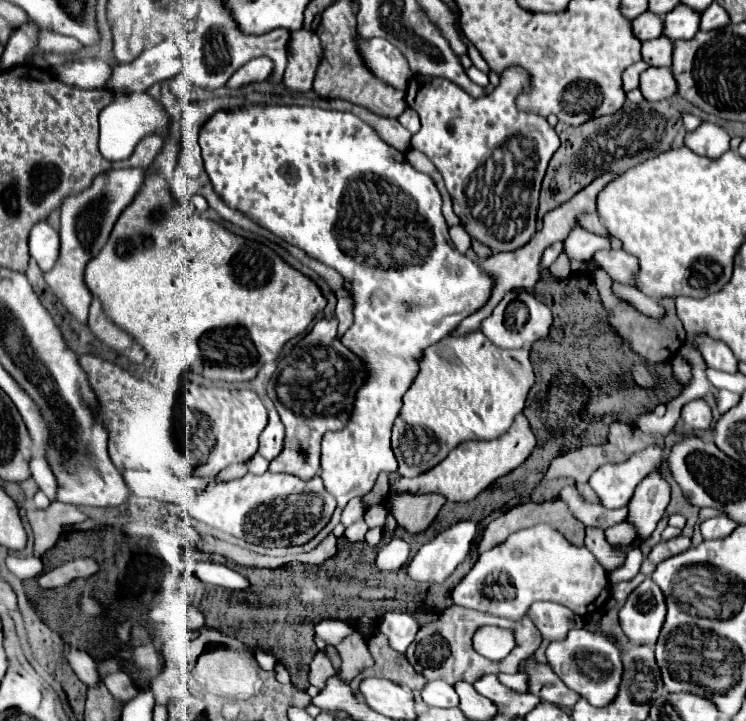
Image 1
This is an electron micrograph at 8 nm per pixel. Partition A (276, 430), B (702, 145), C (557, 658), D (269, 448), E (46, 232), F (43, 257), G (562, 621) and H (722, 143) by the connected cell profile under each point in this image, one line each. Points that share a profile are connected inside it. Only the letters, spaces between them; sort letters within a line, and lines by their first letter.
A D
B H
C
E F
G

